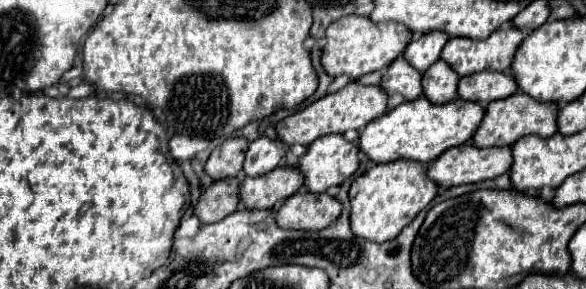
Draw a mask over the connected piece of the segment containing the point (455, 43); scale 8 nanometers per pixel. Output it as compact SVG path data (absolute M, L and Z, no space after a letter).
M506 24L504 28L498 28L488 40L468 40L468 38L450 38L448 44L442 50L442 60L446 60L460 76L484 72L484 70L494 70L494 72L504 72L512 66L514 54L524 40L522 30L518 30L512 24Z

